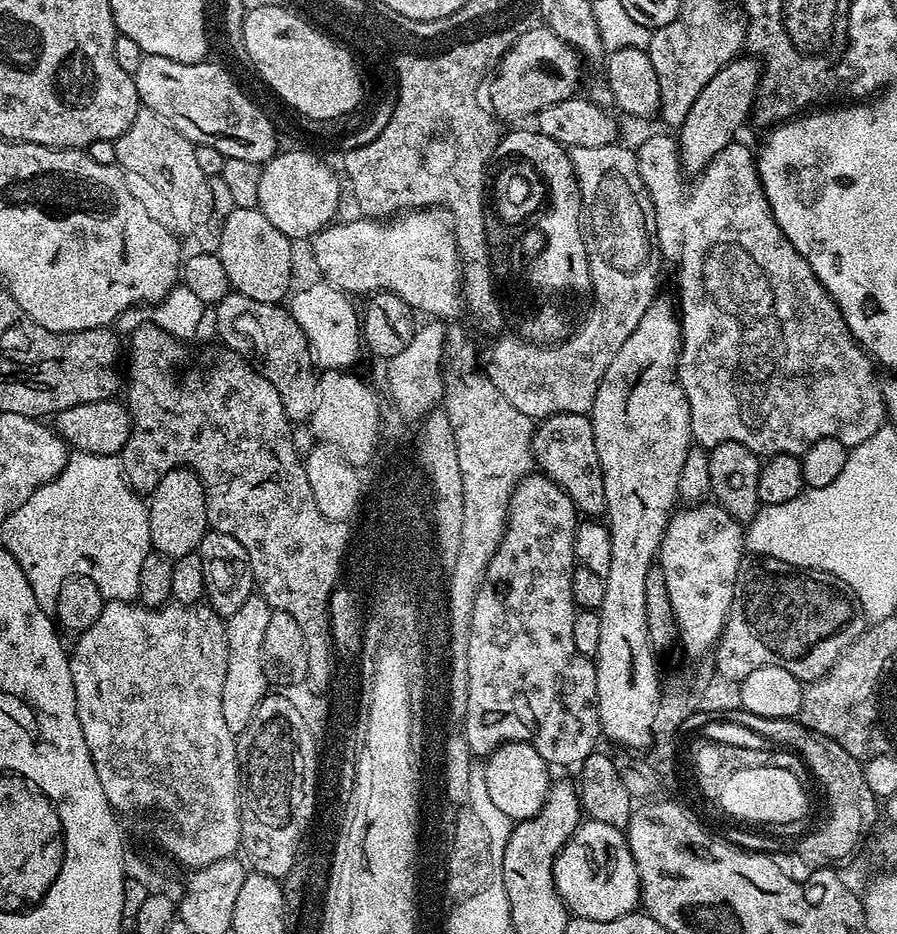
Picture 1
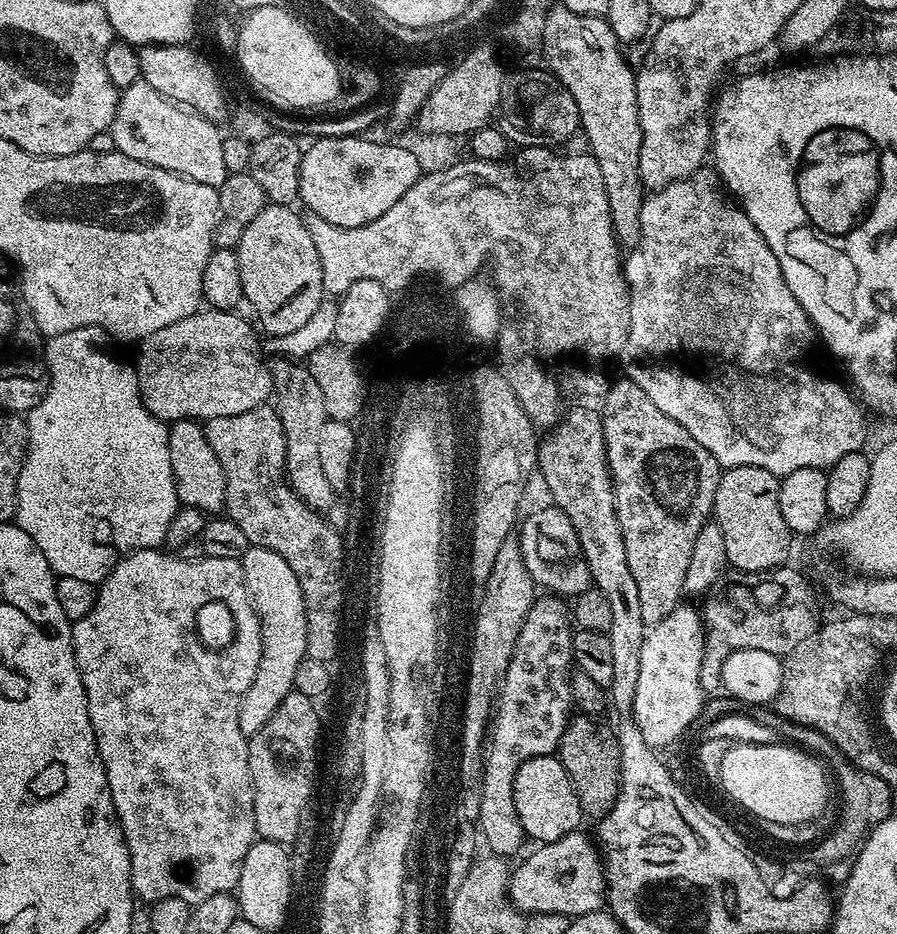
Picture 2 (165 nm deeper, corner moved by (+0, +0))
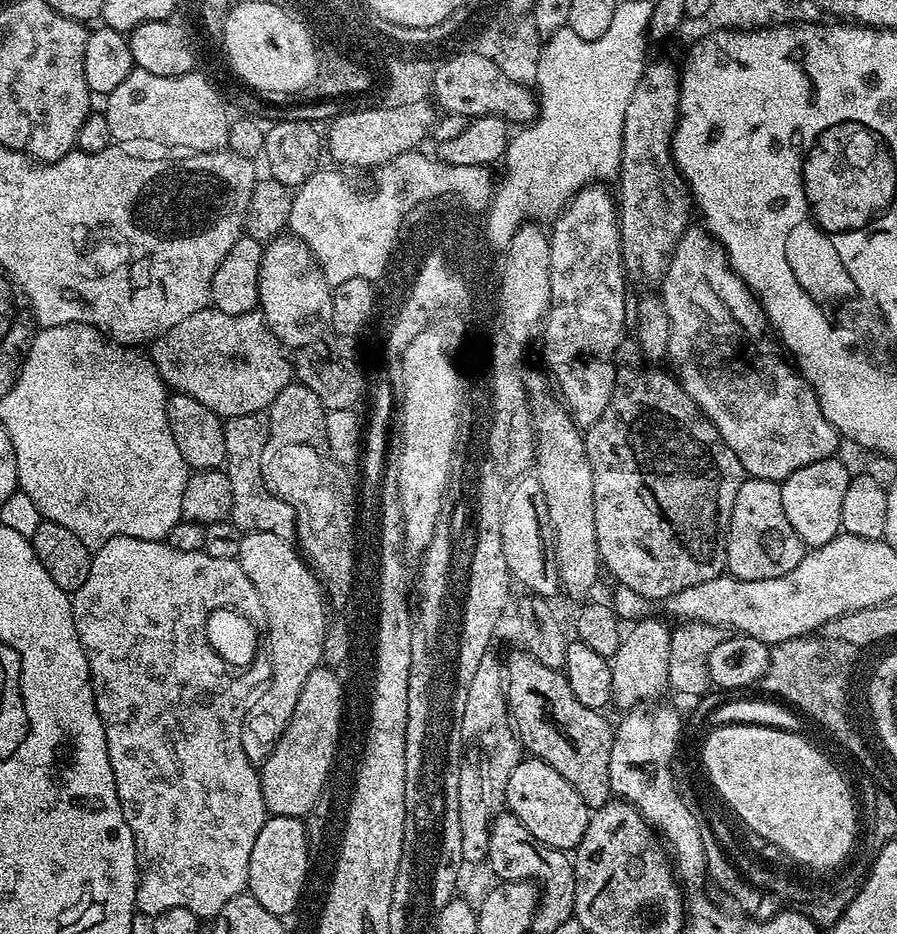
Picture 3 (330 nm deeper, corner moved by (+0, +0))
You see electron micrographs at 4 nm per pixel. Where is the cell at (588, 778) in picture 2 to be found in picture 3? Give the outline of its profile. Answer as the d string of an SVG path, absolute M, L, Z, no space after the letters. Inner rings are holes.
M526 650L506 656L506 695L508 715L520 737L523 751L535 753L545 760L586 802L590 810L609 803L613 795L610 784L610 754L613 742L613 725L608 725L603 711L582 706L570 690L570 682L563 671L542 666Z

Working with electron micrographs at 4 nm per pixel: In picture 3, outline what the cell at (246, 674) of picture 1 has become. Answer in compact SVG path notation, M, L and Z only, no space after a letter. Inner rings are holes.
M265 532L243 533L238 562L246 578L250 578L258 597L258 604L264 607L264 616L268 619L266 647L272 663L272 673L268 683L252 701L245 721L242 722L242 750L254 766L259 766L266 758L270 758L274 746L282 738L290 722L290 714L294 714L294 706L298 706L298 694L302 694L302 686L306 686L306 678L310 678L310 670L314 670L314 666L318 666L324 658L324 633L328 631L330 616L326 611L326 596L316 572L285 537Z

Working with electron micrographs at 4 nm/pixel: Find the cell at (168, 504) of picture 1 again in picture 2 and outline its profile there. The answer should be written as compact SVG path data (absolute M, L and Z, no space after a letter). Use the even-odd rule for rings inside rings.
M174 420L168 429L170 462L174 470L176 499L181 505L196 508L205 514L220 514L225 511L226 474L222 462L214 454L214 446L204 436L204 424L199 420Z

